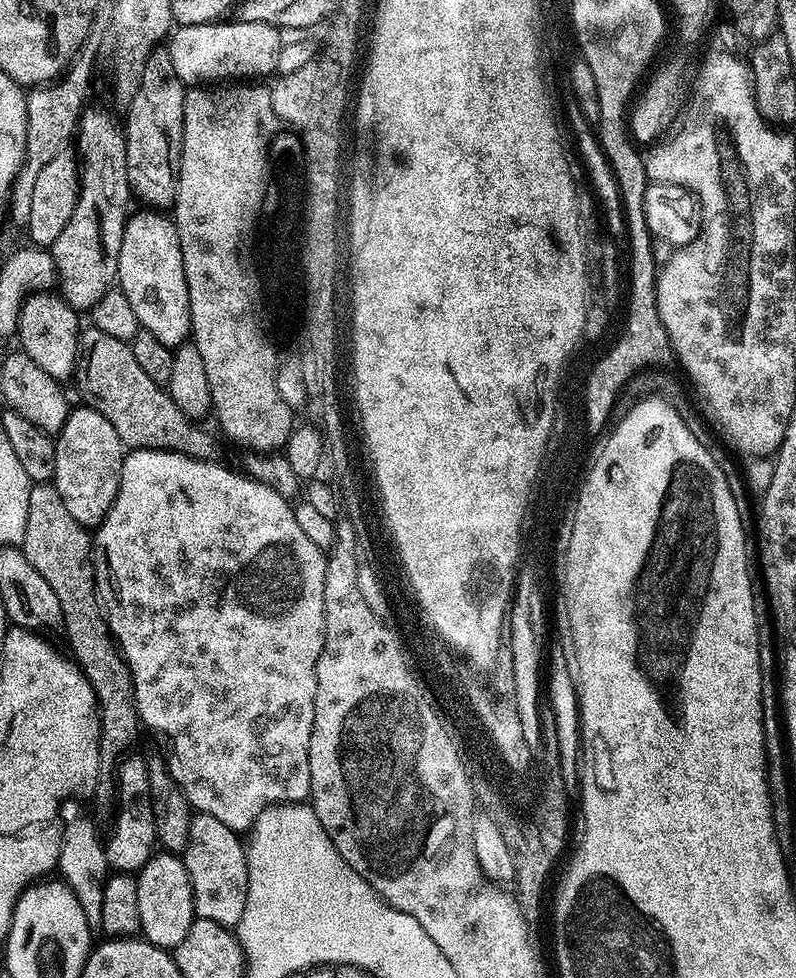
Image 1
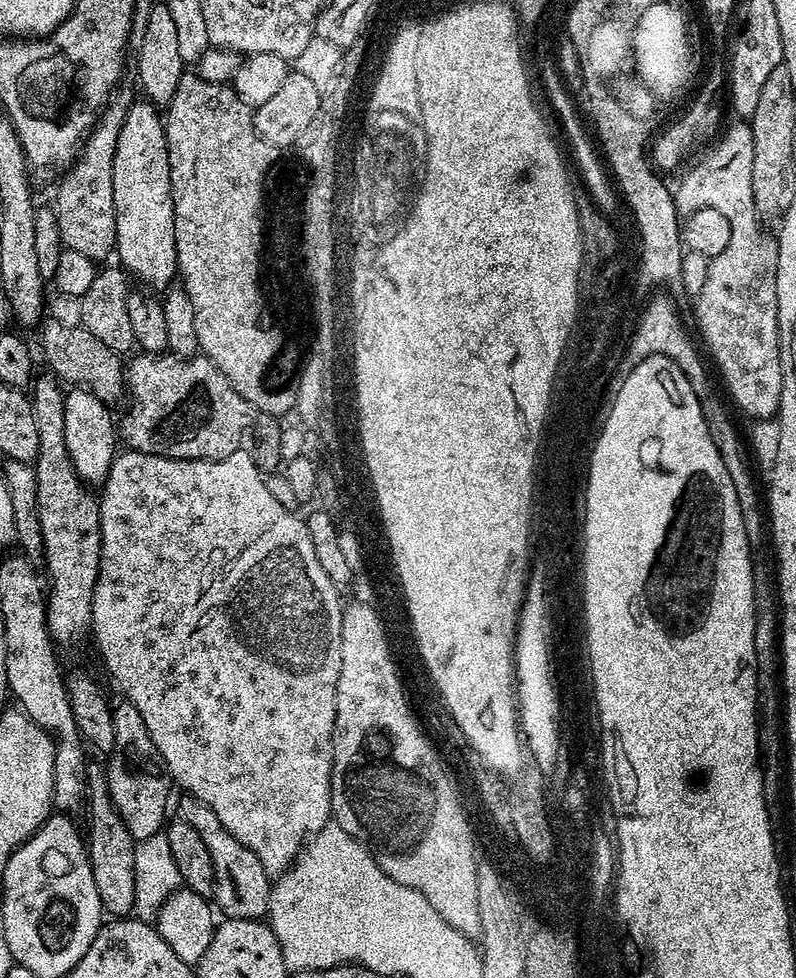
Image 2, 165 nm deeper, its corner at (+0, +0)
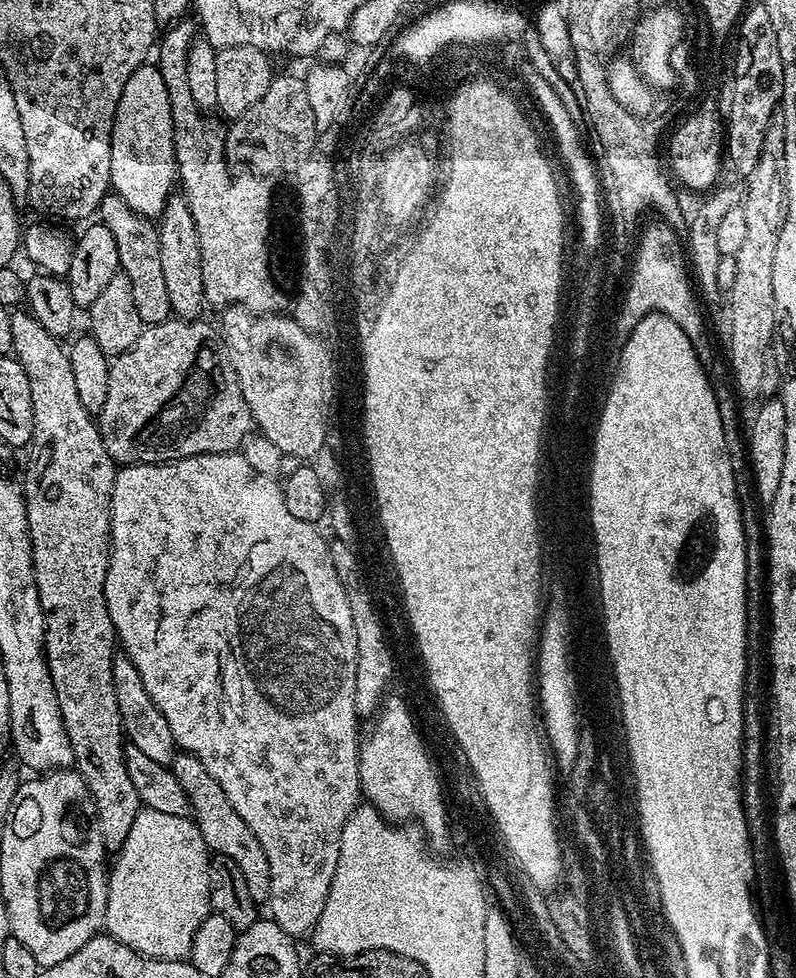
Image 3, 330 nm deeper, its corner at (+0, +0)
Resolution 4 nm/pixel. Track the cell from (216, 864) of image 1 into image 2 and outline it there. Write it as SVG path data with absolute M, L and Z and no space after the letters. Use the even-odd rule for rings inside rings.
M187 794L181 795L179 819L190 822L194 830L206 842L206 850L210 850L210 858L214 866L215 882L212 884L211 899L215 907L224 911L223 915L230 920L258 920L267 913L268 899L272 893L273 881L270 879L269 872L262 866L262 862L226 826L218 820L218 814L210 810L198 798Z

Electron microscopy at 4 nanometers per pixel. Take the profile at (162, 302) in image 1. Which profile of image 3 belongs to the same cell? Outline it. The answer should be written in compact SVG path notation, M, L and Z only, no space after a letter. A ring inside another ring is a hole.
M145 62L126 81L126 90L118 98L116 123L112 125L110 146L111 191L122 197L128 206L138 214L159 218L164 214L164 204L173 195L178 180L176 170L176 147L174 146L174 122L170 114L170 94L166 94L166 82L155 63Z

